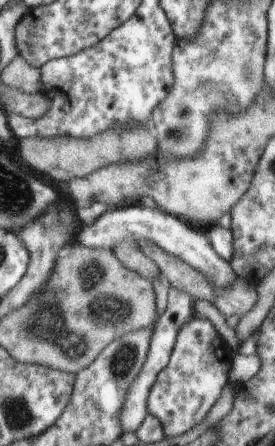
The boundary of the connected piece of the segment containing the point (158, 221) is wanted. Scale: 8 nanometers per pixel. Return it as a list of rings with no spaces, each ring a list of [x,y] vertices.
[[[125,205],[107,210],[103,216],[99,216],[91,224],[79,224],[75,242],[89,248],[100,248],[112,250],[114,244],[121,241],[134,241],[145,238],[156,244],[161,250],[178,256],[189,266],[192,266],[199,274],[214,280],[218,287],[230,287],[234,283],[236,274],[231,270],[229,263],[221,260],[219,255],[211,248],[205,233],[195,231],[188,227],[183,220],[168,215],[156,207],[146,209],[137,205]]]

